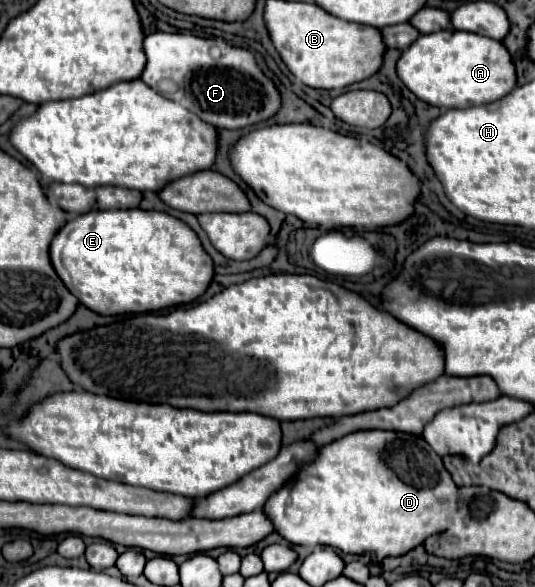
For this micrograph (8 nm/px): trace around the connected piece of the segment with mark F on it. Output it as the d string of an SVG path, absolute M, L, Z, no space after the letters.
M152 33L144 37L144 53L146 65L140 79L152 87L156 93L164 95L170 101L180 103L184 109L198 115L202 121L224 127L224 129L240 129L246 125L260 123L272 117L280 109L280 93L274 83L258 69L256 59L250 51L228 45L224 39L200 39L190 33Z

